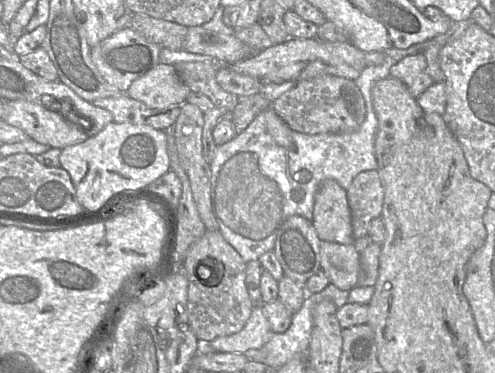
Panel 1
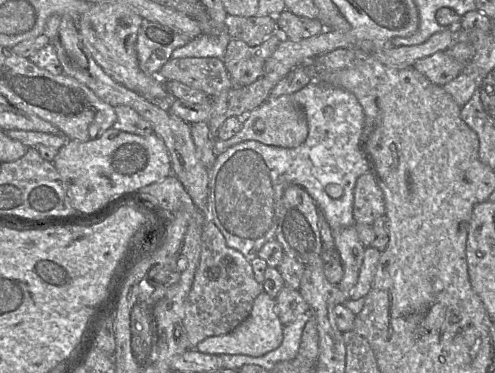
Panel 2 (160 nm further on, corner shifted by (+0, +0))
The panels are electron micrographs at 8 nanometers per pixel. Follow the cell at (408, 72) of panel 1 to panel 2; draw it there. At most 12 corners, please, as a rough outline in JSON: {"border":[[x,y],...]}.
{"border":[[439,51],[417,60],[413,68],[443,86],[466,63]]}

